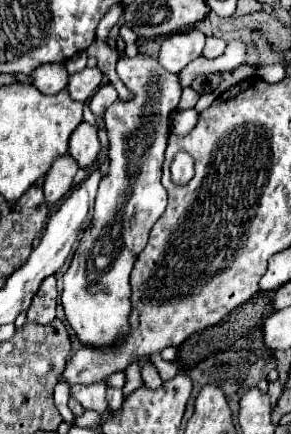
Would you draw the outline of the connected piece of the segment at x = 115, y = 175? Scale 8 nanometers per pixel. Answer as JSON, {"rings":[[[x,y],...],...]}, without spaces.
{"rings":[[[141,49],[135,59],[121,59],[117,63],[117,73],[125,83],[125,87],[133,93],[133,99],[115,101],[103,115],[109,135],[109,171],[99,185],[93,221],[89,223],[77,245],[71,267],[63,275],[63,293],[61,293],[61,305],[71,325],[71,331],[83,345],[95,349],[109,349],[117,345],[121,339],[125,339],[129,333],[129,313],[131,313],[129,277],[137,255],[147,245],[147,237],[153,223],[163,215],[167,207],[167,191],[161,185],[161,165],[169,137],[169,117],[177,109],[183,91],[179,75],[169,73],[155,57],[151,57]]]}

